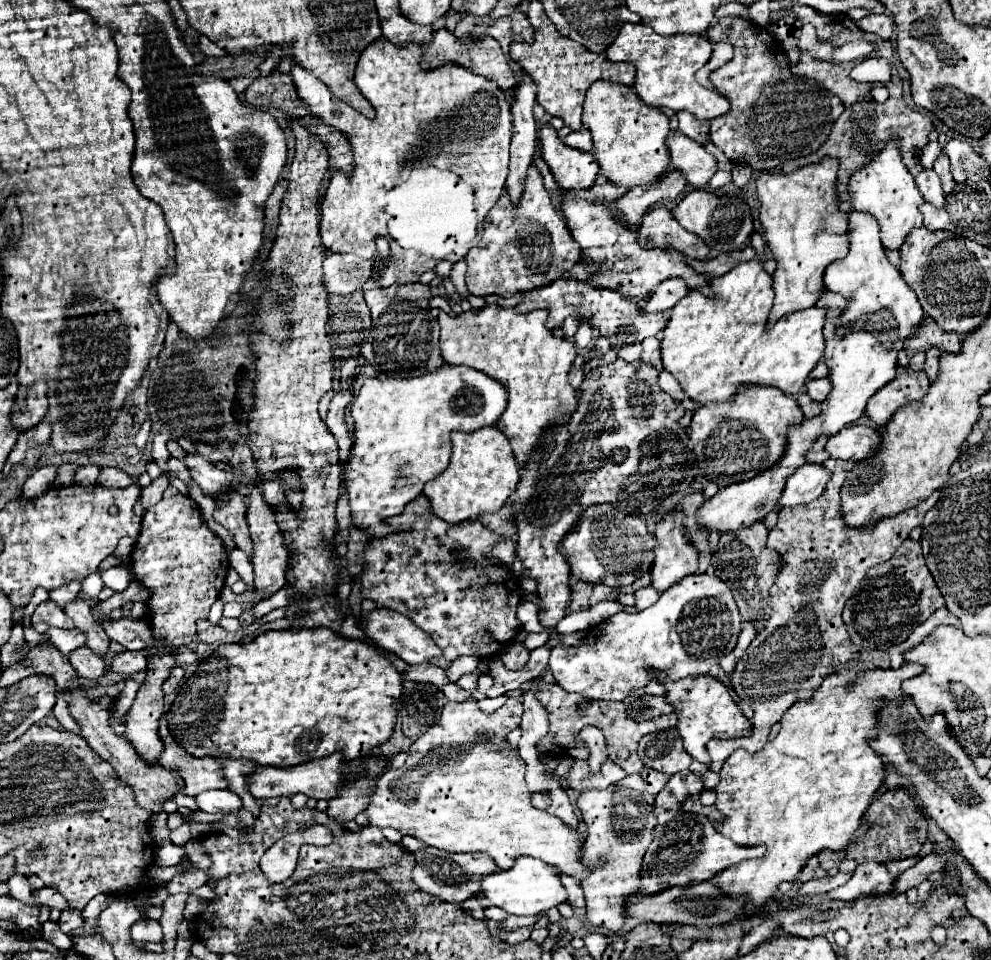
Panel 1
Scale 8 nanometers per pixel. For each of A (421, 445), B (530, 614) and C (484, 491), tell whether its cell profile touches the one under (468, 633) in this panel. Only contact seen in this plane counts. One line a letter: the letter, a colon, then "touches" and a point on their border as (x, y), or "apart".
A: touches (392, 516)
B: touches (516, 616)
C: touches (442, 518)

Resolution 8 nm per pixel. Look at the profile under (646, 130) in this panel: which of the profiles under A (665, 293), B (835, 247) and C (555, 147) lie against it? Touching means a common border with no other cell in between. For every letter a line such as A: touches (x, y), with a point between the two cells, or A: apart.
A: apart
B: apart
C: touches (597, 161)

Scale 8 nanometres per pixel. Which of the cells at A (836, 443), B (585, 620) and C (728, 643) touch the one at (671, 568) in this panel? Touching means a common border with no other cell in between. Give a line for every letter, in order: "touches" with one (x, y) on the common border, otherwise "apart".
A: apart
B: apart
C: touches (679, 580)

